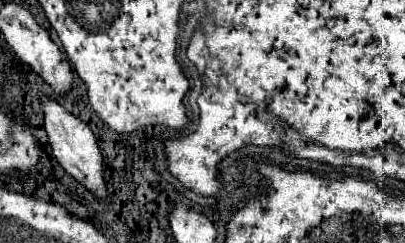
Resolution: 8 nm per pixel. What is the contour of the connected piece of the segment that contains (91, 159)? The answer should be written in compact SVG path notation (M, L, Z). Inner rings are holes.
M44 91L38 93L42 109L44 109L44 129L48 133L48 145L52 147L54 157L58 159L58 163L72 175L76 177L76 181L80 181L86 189L90 189L92 193L96 193L100 199L108 199L106 193L106 183L104 183L104 171L102 171L102 153L98 149L98 143L94 139L94 133L90 131L90 127L76 115L72 115L70 111L66 111L56 99L48 97Z

